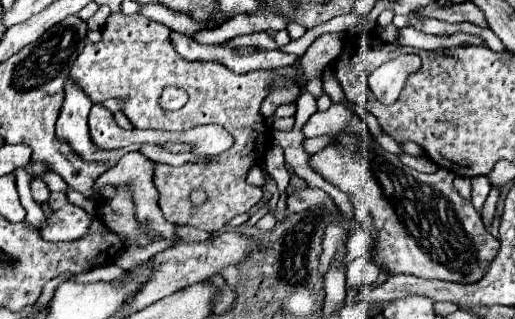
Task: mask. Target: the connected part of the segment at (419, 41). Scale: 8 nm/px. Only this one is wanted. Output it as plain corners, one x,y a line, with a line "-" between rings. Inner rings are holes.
406,27
401,30
398,44
401,46
411,46
416,49
437,50
456,47
464,44
480,45
483,40
472,34
459,32
451,36
435,36

